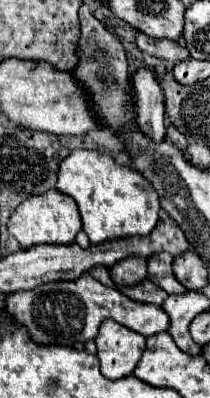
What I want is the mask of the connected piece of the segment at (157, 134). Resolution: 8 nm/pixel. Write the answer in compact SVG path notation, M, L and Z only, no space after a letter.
M142 66L134 70L132 82L138 96L138 124L142 126L142 130L146 130L148 136L152 136L152 140L164 140L164 96L158 78L150 68Z

